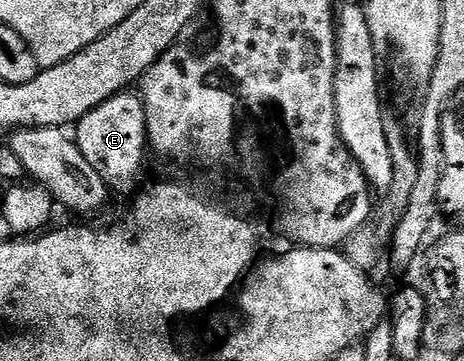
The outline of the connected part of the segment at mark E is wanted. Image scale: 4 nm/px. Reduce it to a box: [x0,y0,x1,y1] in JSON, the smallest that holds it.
[73,90,149,195]

